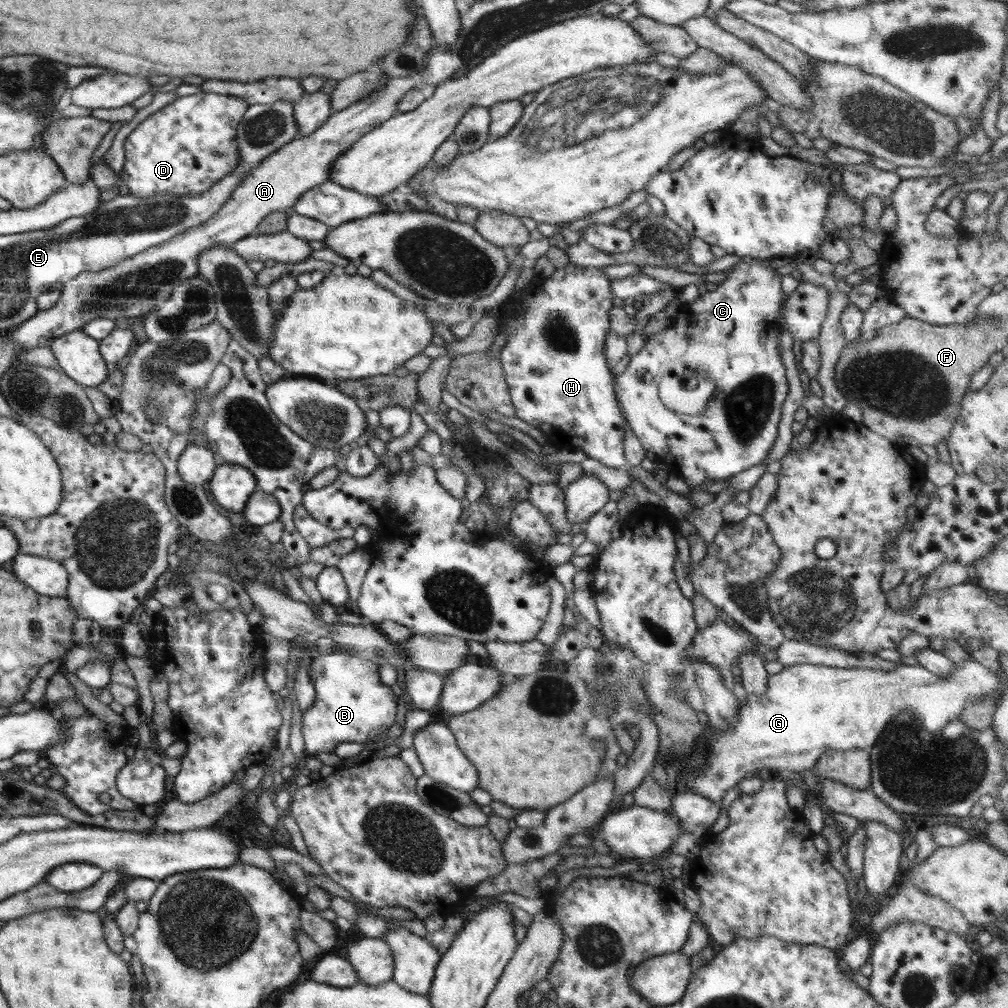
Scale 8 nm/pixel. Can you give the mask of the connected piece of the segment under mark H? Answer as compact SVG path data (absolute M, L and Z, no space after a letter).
M568 262L566 267L556 270L549 278L544 278L532 296L522 292L522 296L518 298L524 306L521 309L524 314L516 316L516 322L508 332L506 345L501 348L499 356L516 418L546 434L558 434L566 447L582 450L589 458L598 460L604 466L625 467L626 419L614 390L615 374L608 368L604 355L604 340L610 331L609 310L614 307L611 302L615 298L612 284L604 275L604 270Z

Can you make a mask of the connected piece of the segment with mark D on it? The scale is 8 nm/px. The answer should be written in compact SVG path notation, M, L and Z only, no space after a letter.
M202 91L178 97L171 104L140 121L124 142L125 161L122 172L119 172L123 191L144 197L160 192L182 196L206 192L241 163L241 150L236 138L237 126L248 107L249 104L238 96Z

